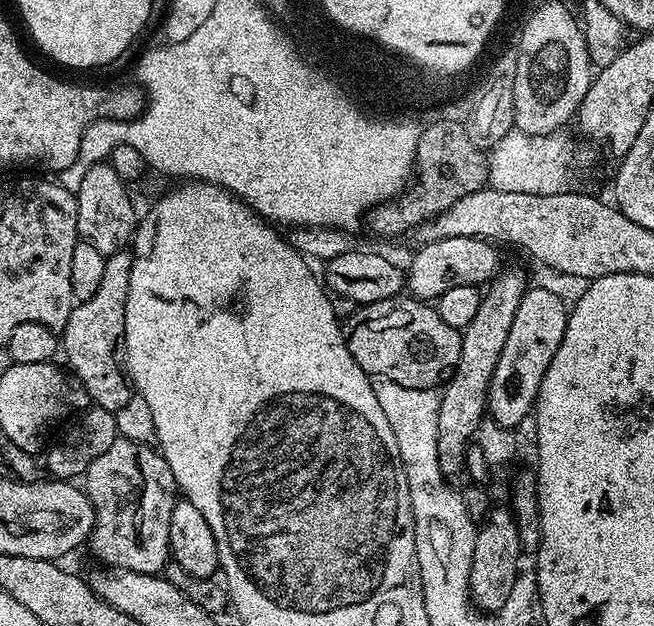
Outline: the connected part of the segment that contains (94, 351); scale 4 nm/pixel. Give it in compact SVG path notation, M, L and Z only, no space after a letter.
M121 250L107 257L106 271L102 273L102 282L98 285L94 298L86 298L73 307L62 333L62 356L68 359L67 367L82 382L82 386L86 386L86 394L90 394L92 404L113 413L122 410L122 406L126 406L126 402L130 402L134 395L122 363L126 298L130 294L131 269L131 251Z

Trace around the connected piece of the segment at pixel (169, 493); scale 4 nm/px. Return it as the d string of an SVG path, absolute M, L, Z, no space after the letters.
M117 438L104 454L94 458L82 475L82 488L96 512L96 521L90 537L92 552L108 564L109 569L122 572L160 574L170 560L170 514L178 499L176 479L164 457L151 444L139 444Z

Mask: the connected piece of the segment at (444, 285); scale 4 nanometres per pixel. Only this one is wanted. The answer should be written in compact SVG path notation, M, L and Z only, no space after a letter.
M478 236L430 240L419 246L416 257L406 264L406 288L420 302L435 302L454 286L487 285L502 268L497 245Z

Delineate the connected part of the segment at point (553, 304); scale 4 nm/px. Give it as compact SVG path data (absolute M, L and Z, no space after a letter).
M529 287L524 293L522 302L518 306L518 314L514 314L514 326L510 326L510 335L506 337L506 346L502 346L502 358L498 358L498 366L494 370L494 378L490 382L488 391L487 411L493 414L495 421L509 429L515 429L524 419L529 419L533 411L536 395L540 389L542 378L554 358L558 354L558 346L562 346L562 338L566 334L569 309L564 308L564 300L556 292L548 288Z

